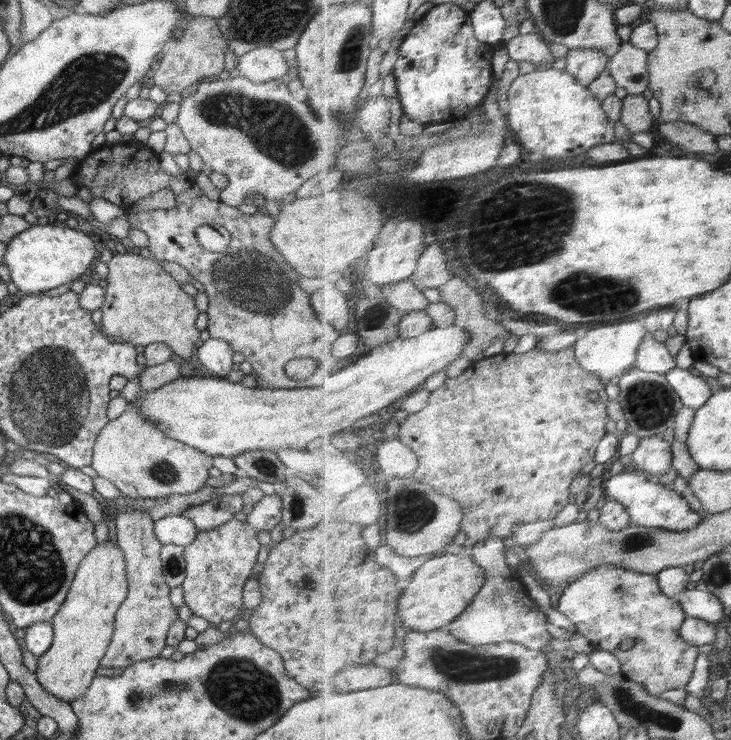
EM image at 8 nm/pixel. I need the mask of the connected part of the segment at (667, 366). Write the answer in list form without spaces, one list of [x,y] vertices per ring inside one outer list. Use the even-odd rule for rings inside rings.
[[[648,333],[639,350],[637,366],[649,373],[667,374],[670,369],[676,368],[676,359],[670,354],[670,348],[660,342],[654,333]]]

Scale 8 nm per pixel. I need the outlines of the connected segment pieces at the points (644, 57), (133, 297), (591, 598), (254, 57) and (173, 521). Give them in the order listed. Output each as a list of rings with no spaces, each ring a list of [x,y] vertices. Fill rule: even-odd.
[[[630,40],[624,42],[616,56],[611,58],[609,69],[625,93],[643,94],[651,88],[649,52],[634,46]]]
[[[116,250],[108,264],[108,286],[102,311],[102,327],[114,342],[132,346],[148,346],[152,342],[163,342],[185,360],[192,356],[192,349],[198,346],[199,332],[196,328],[199,311],[195,298],[188,296],[170,273],[162,269],[160,261],[150,254],[133,254]]]
[[[602,565],[570,584],[559,598],[557,607],[576,623],[579,632],[595,647],[617,654],[623,664],[623,673],[628,678],[642,683],[653,695],[686,688],[690,684],[696,670],[696,660],[702,652],[698,645],[684,642],[681,637],[681,628],[685,625],[688,614],[680,600],[672,598],[662,590],[657,574],[646,574],[618,565]],[[660,650],[666,650],[664,654],[670,660],[668,672],[658,672]]]
[[[258,47],[250,50],[239,58],[237,69],[240,75],[255,83],[268,82],[270,80],[292,80],[293,73],[287,65],[283,51],[274,47]]]
[[[170,515],[160,520],[153,521],[154,535],[163,545],[176,544],[178,546],[188,546],[200,530],[189,518],[182,515]]]

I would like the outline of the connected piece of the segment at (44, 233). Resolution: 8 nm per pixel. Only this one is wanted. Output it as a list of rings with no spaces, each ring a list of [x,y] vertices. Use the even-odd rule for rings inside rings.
[[[65,223],[32,225],[12,238],[4,255],[11,282],[27,295],[42,294],[80,279],[94,260],[96,250],[92,239],[83,231],[78,231],[77,227],[70,228]]]

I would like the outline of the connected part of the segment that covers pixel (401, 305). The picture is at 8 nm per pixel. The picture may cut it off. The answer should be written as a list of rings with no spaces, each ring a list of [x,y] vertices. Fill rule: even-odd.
[[[410,278],[392,286],[384,286],[382,296],[406,314],[426,312],[432,304],[426,294],[414,286],[414,282]]]

